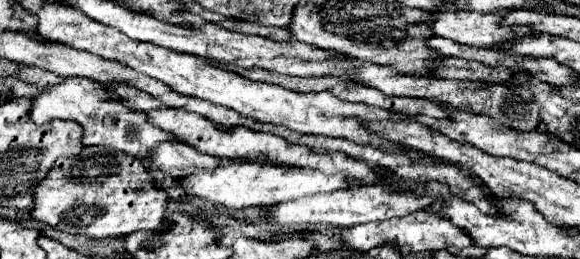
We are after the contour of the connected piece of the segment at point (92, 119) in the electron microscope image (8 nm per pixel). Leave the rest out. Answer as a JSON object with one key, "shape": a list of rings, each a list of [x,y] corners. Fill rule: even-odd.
{"shape":[[[67,77],[63,83],[43,89],[31,99],[29,119],[35,121],[35,125],[43,125],[53,119],[77,121],[83,127],[83,145],[107,145],[131,157],[145,157],[155,145],[175,139],[171,133],[163,133],[161,129],[149,125],[143,113],[127,109],[119,101],[111,99],[101,83],[85,77]]]}

